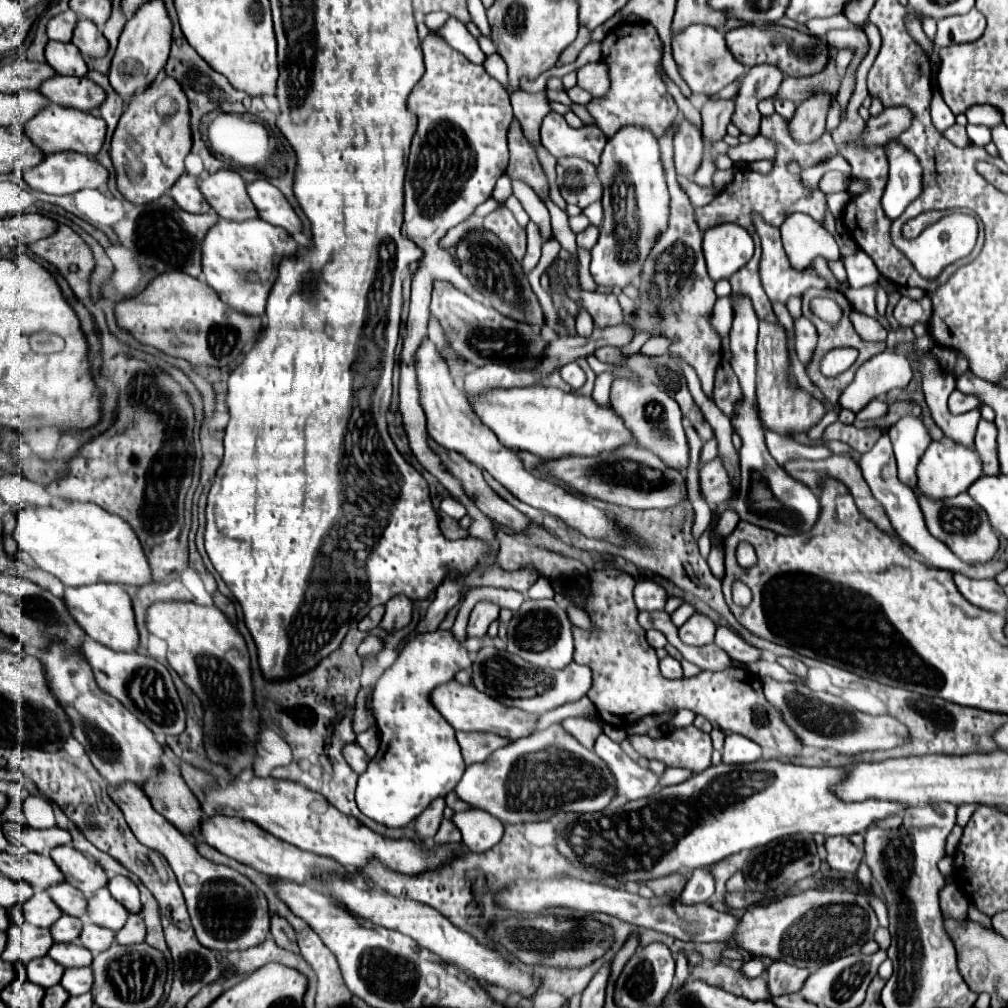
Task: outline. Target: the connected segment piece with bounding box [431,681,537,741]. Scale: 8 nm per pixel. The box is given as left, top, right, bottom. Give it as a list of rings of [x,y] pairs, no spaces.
[[[457,681],[439,685],[431,693],[431,701],[437,707],[437,711],[449,721],[449,725],[455,727],[457,731],[485,731],[485,733],[495,733],[495,735],[501,735],[501,737],[507,737],[509,741],[513,741],[513,739],[531,735],[537,725],[537,715],[521,711],[517,707],[507,707],[507,705],[499,703],[497,699],[477,691],[473,685],[463,685]]]

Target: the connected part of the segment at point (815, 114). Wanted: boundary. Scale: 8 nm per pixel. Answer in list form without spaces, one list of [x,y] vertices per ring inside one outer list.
[[[817,93],[805,99],[797,107],[795,117],[789,121],[791,135],[801,143],[817,141],[817,137],[825,133],[825,119],[831,103],[833,103],[833,97],[829,93]]]

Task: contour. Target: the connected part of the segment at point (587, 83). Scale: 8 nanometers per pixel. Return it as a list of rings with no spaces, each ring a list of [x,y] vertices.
[[[605,61],[587,63],[577,71],[577,85],[589,91],[593,97],[601,97],[609,91],[609,73],[605,75]]]

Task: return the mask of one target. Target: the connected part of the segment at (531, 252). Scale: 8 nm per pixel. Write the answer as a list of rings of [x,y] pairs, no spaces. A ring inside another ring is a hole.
[[[531,221],[527,225],[527,255],[523,257],[523,269],[525,271],[531,271],[539,263],[541,245],[543,245],[543,239],[539,235],[539,227]]]

